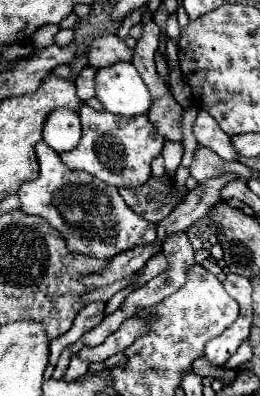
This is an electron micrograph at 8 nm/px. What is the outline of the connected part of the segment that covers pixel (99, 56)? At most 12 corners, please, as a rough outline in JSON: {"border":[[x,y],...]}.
{"border":[[113,34],[95,38],[89,64],[105,68],[129,62],[133,50]]}

